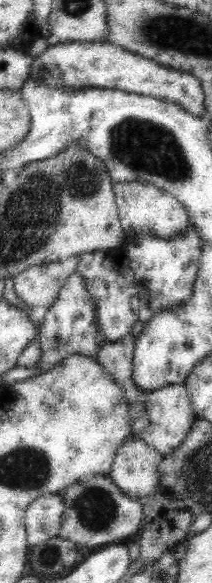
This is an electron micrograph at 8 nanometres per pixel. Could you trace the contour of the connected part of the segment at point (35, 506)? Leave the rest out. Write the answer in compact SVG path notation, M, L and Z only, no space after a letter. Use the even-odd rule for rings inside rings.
M42 494L25 511L26 539L29 546L59 536L64 511L63 494Z

